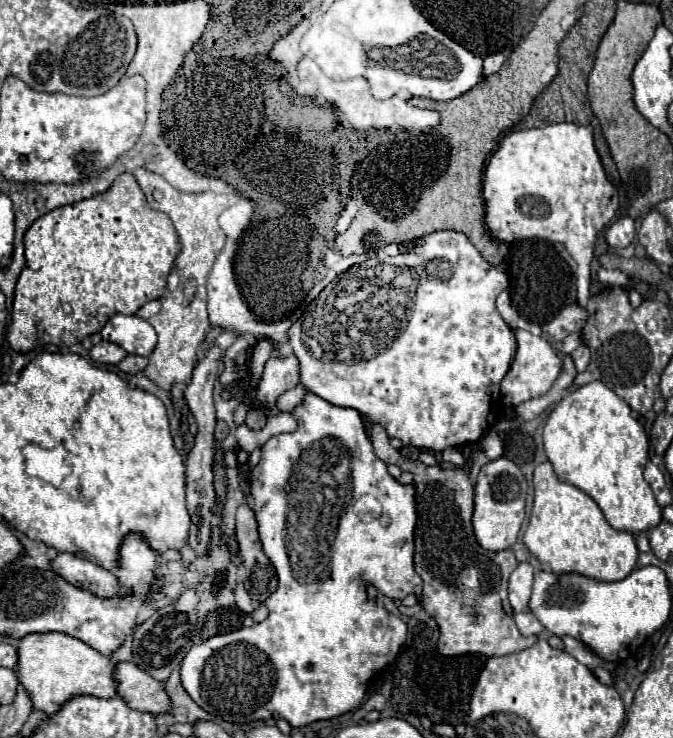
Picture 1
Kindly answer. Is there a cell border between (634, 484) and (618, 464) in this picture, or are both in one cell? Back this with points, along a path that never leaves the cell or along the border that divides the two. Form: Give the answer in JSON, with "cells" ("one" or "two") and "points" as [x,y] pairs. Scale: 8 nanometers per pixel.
{"cells":"one","points":[[625,473]]}

